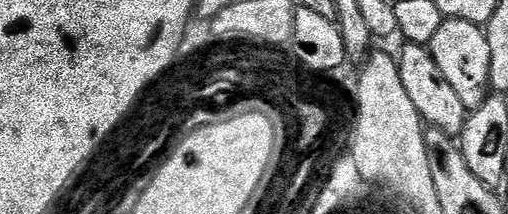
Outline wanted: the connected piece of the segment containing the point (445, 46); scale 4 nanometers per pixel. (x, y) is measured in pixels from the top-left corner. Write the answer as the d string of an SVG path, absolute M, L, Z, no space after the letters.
M446 19L439 25L439 33L435 33L427 48L467 111L472 113L484 105L491 95L491 45L487 45L484 26L462 19Z

